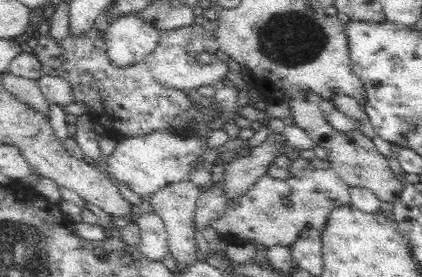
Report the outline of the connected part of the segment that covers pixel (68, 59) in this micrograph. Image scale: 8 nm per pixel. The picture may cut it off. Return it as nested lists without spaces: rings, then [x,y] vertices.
[[[95,28],[76,38],[67,36],[60,42],[48,33],[37,36],[37,40],[34,55],[41,63],[42,74],[69,82],[73,88],[73,100],[85,103],[90,117],[109,131],[117,131],[125,137],[141,137],[169,129],[175,118],[187,111],[197,111],[197,105],[185,92],[157,84],[145,62],[127,66],[127,69],[112,65],[107,57],[104,38]]]

